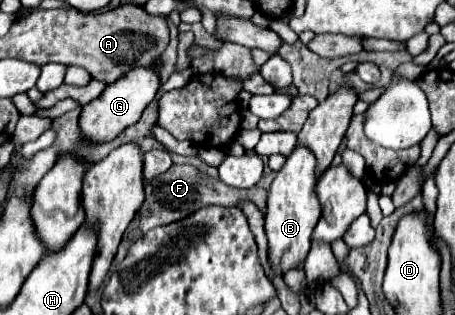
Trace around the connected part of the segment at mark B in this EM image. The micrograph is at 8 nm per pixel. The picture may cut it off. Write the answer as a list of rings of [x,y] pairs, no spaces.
[[[295,147],[287,157],[287,163],[271,183],[267,197],[265,213],[265,233],[269,241],[267,259],[275,275],[283,277],[283,273],[299,267],[305,261],[311,249],[311,233],[317,221],[319,221],[319,201],[315,195],[315,157],[307,149]]]

